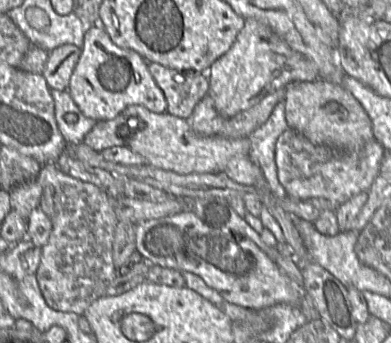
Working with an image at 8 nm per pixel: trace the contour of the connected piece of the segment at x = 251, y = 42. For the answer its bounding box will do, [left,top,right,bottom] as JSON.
[206,18,320,118]

